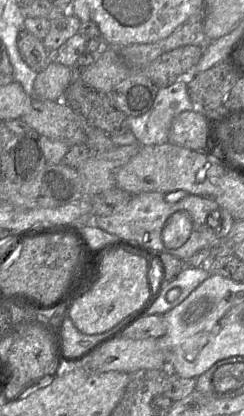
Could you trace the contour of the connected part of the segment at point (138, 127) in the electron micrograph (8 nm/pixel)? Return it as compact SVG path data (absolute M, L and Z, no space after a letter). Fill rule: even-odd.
M187 78L177 80L167 87L159 87L152 107L140 116L127 116L127 123L141 146L165 144L169 141L172 120L183 111L194 111L194 104L187 91Z

